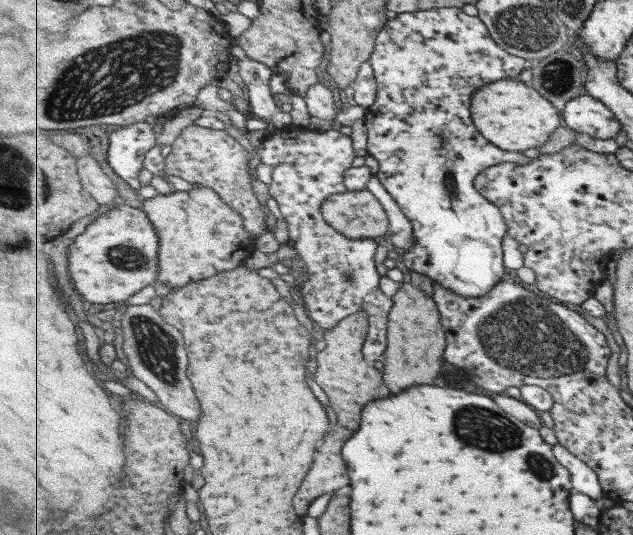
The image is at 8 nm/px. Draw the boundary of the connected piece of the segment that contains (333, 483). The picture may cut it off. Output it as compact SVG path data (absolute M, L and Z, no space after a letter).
M319 456L315 462L315 468L311 470L311 476L307 476L307 484L303 484L303 492L299 492L299 500L295 500L295 504L299 504L299 512L303 512L303 516L305 516L317 498L321 498L329 492L335 492L343 486L349 486L349 484L351 484L351 478L349 478L347 462L335 462L335 458Z

